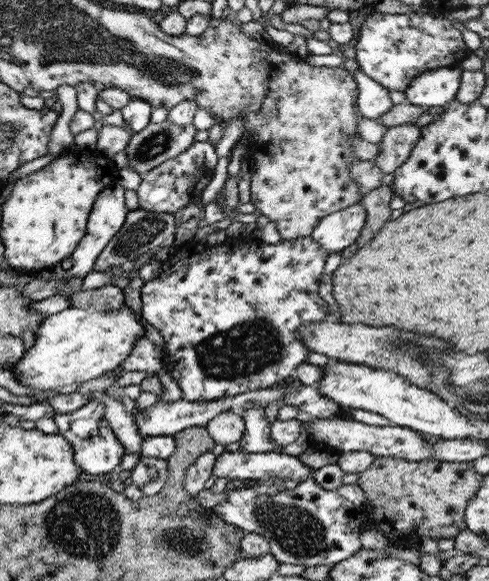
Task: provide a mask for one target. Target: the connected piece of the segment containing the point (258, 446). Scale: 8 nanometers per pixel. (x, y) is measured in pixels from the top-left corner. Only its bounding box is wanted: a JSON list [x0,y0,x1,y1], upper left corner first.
[239,404,283,454]

